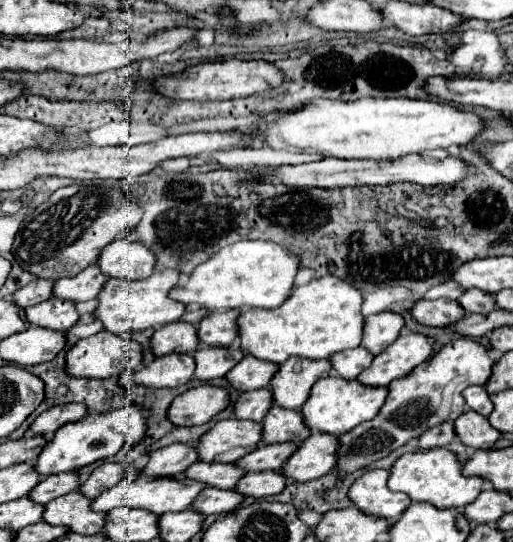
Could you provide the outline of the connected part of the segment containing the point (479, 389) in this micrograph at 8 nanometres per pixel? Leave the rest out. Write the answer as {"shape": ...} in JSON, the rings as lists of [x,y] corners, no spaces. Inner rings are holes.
{"shape":[[[469,386],[469,388],[463,392],[463,396],[465,396],[467,406],[473,408],[475,412],[479,412],[479,414],[483,414],[483,416],[489,416],[489,414],[491,414],[491,410],[493,410],[493,406],[491,406],[491,396],[487,394],[485,386]]]}

